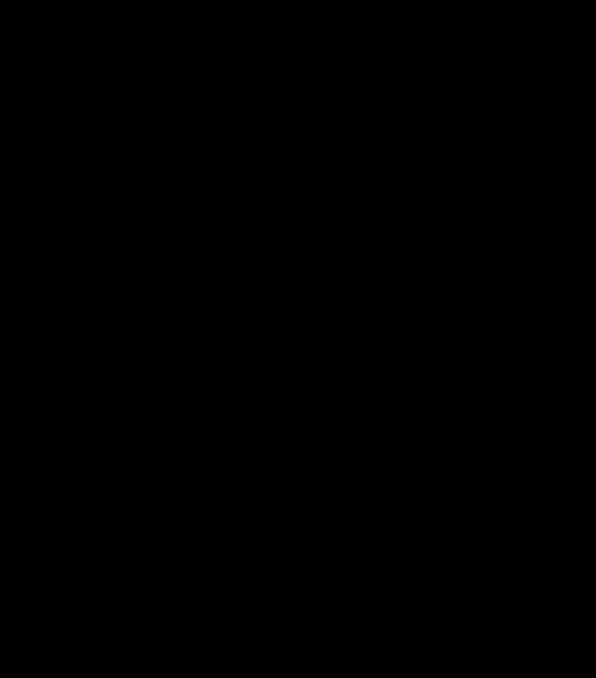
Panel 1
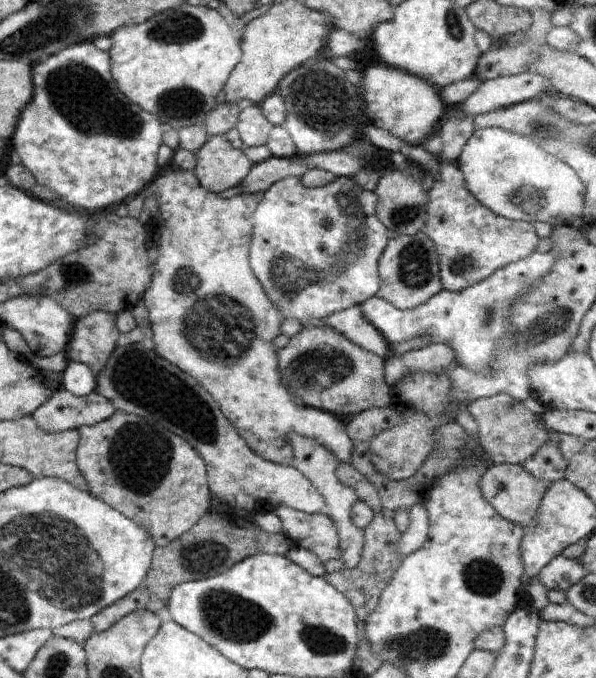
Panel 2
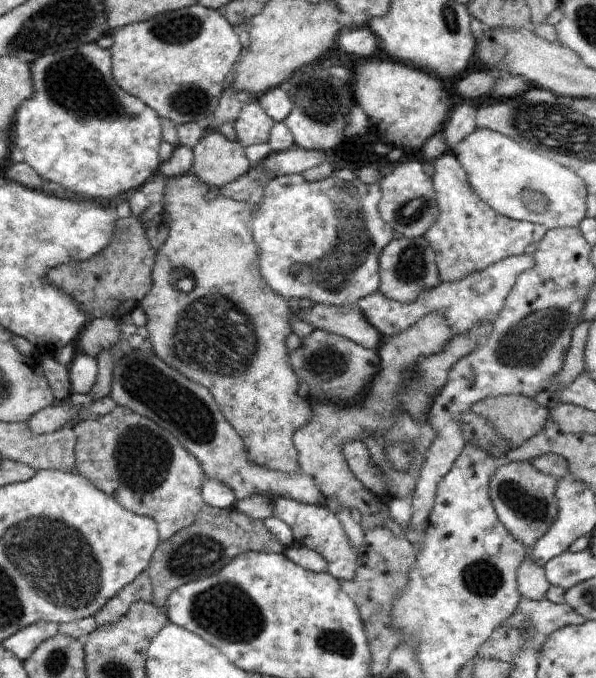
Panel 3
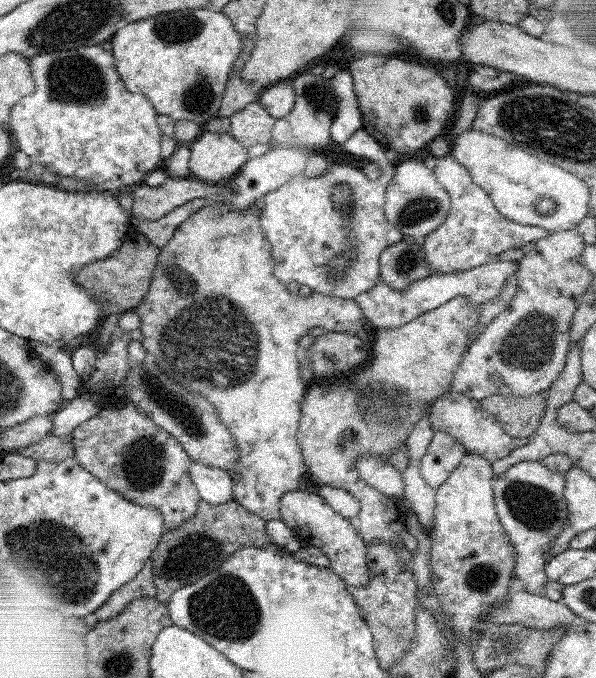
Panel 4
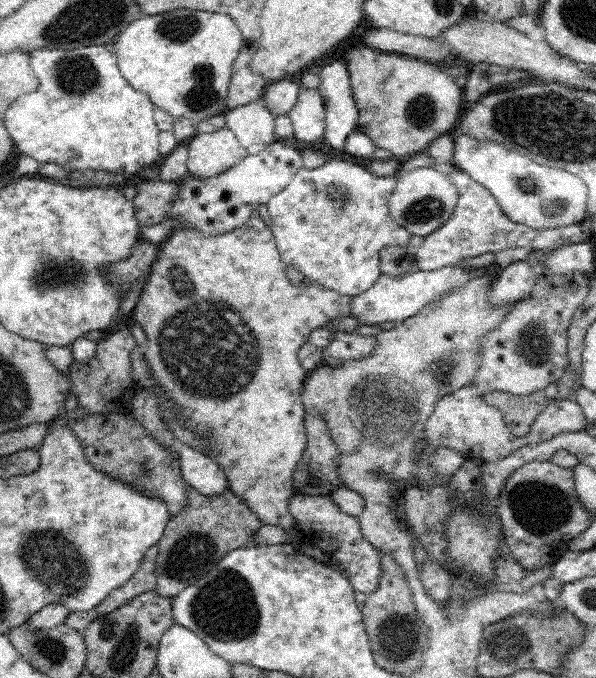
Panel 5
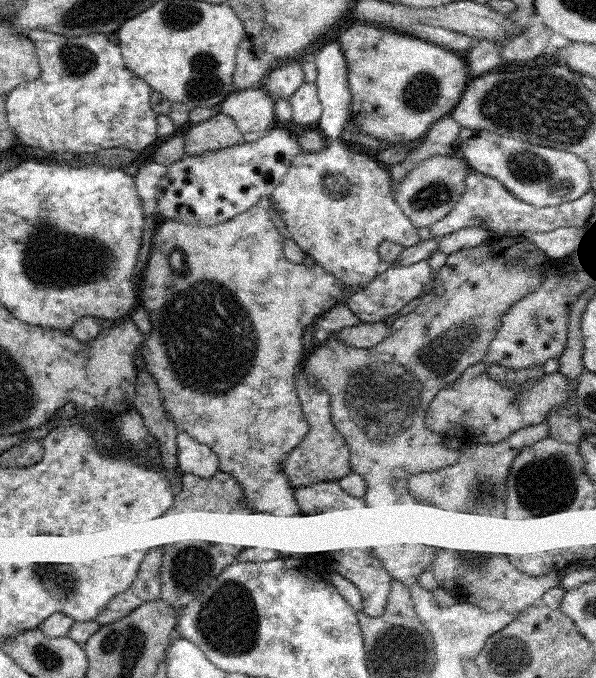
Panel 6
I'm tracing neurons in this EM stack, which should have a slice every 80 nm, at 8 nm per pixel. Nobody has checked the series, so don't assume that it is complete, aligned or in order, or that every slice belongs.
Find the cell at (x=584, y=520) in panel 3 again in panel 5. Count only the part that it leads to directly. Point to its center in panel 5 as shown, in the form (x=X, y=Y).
(x=589, y=486)

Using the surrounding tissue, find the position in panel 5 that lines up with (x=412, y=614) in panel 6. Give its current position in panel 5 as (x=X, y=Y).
(x=411, y=596)

